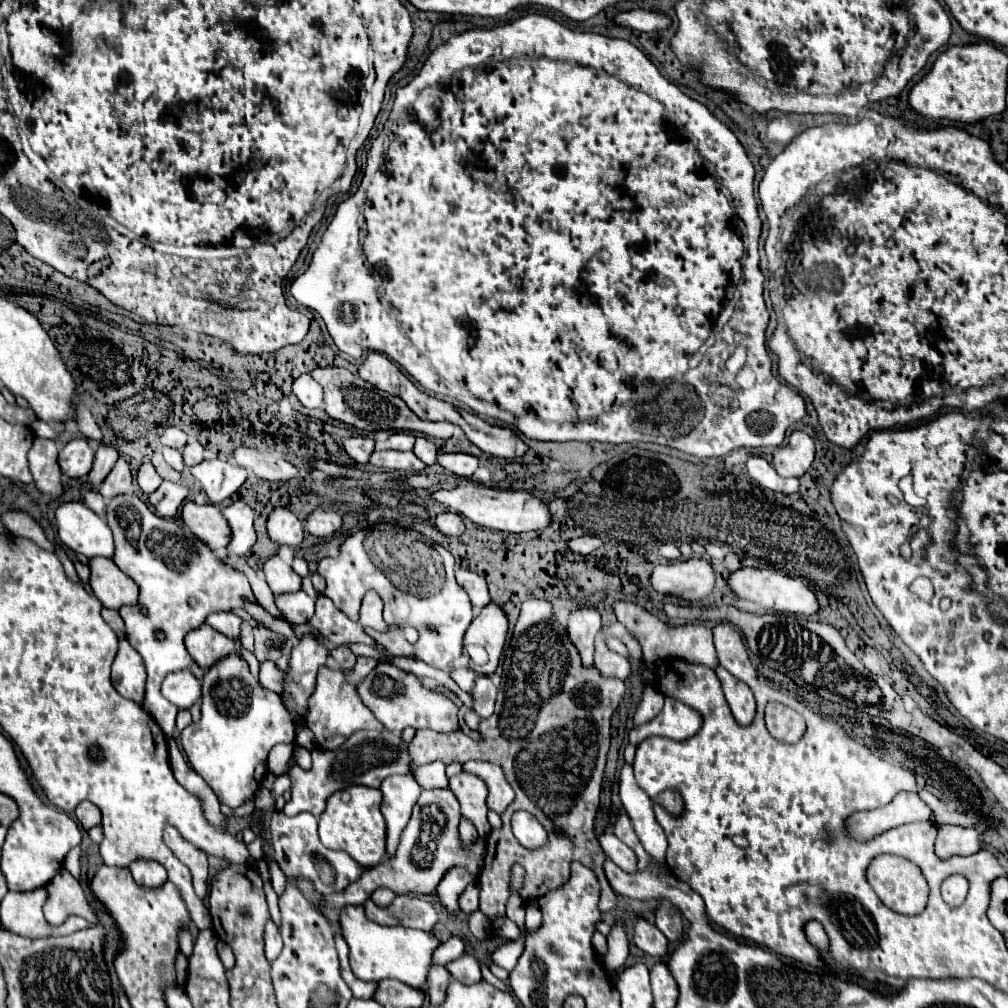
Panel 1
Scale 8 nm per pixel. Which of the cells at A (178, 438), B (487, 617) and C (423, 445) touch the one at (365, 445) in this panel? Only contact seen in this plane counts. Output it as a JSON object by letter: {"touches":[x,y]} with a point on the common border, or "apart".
{"A":"apart","B":"apart","C":"apart"}

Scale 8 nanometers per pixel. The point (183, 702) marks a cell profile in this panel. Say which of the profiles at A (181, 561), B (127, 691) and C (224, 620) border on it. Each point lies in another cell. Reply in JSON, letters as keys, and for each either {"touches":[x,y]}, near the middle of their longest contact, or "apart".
{"A":{"touches":[162,683]},"B":"apart","C":"apart"}

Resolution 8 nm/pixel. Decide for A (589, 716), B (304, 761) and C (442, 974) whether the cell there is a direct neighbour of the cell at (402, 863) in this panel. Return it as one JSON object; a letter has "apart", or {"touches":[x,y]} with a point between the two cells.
{"A":{"touches":[483,858]},"B":"apart","C":"apart"}

